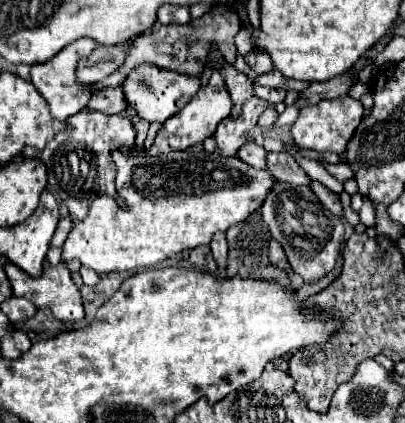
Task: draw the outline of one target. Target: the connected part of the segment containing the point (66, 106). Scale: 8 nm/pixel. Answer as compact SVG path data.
M79 38L73 44L65 46L57 56L53 56L47 62L41 64L33 64L31 66L31 82L33 86L41 92L41 96L47 100L49 108L51 108L51 116L57 120L67 120L69 116L77 114L79 110L85 108L85 104L89 102L89 86L87 84L77 84L77 78L73 76L75 68L77 68L77 60L83 56L89 56L89 52L93 52L93 46L97 46L97 42L89 40L89 38Z

